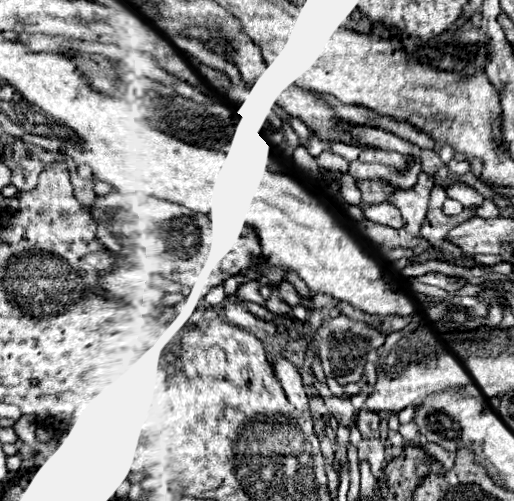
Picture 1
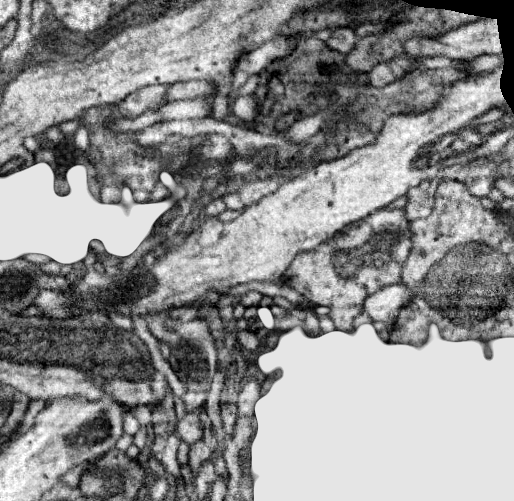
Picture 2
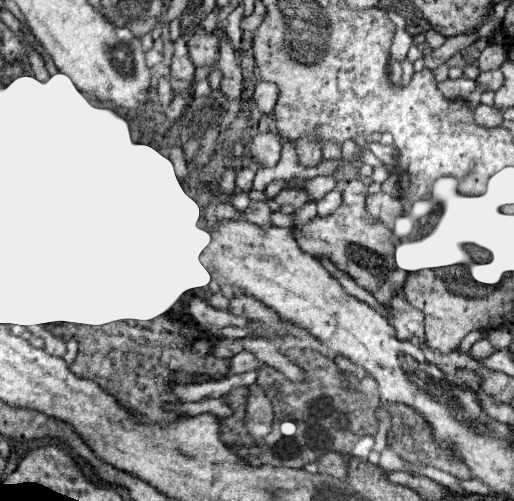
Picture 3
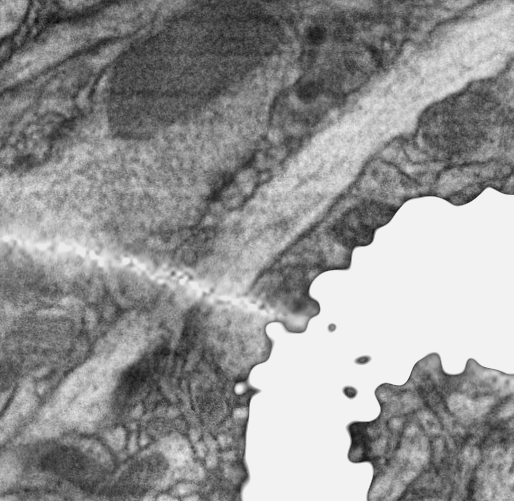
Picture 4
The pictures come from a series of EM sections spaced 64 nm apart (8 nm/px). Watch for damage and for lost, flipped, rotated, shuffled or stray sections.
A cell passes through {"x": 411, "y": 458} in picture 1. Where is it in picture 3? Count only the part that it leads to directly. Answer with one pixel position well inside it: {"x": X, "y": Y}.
{"x": 132, "y": 0}

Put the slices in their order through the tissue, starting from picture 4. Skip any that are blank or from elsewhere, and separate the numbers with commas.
4, 3, 2, 1

